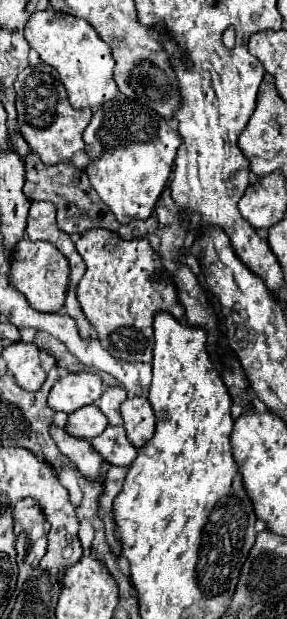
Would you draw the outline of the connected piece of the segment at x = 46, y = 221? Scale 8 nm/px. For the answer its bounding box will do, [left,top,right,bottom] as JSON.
[27,201,85,319]

